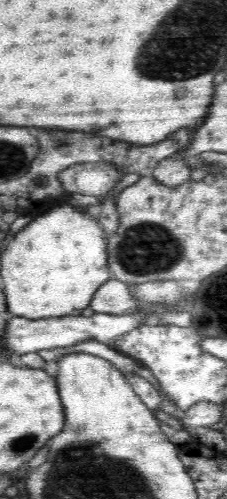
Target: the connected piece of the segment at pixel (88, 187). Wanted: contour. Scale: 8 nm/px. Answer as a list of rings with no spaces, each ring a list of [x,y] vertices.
[[[85,162],[67,167],[59,176],[65,193],[101,197],[112,190],[122,171],[107,162]]]

